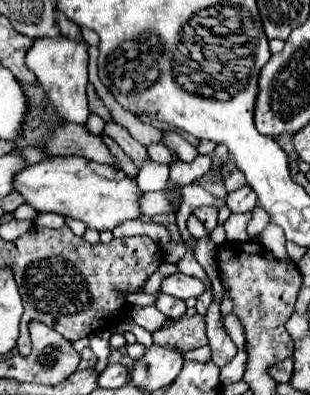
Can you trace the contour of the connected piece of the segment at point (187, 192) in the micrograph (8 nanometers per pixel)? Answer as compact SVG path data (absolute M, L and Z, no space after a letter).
M168 183L168 187L172 189L178 189L182 193L182 207L180 211L176 213L178 215L178 227L180 227L180 233L184 237L184 241L190 241L192 235L188 233L186 229L186 219L192 215L192 211L196 207L202 207L202 205L212 205L212 207L222 207L224 201L218 201L214 199L208 191L204 191L198 183L190 183L190 185L184 185L184 187L178 187L178 185L172 185Z

